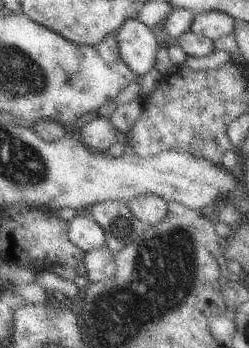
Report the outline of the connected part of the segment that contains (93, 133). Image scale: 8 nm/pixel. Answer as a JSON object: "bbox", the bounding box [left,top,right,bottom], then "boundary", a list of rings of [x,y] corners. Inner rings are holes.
{"bbox":[77,117,118,152],"boundary":[[[97,117],[77,130],[77,137],[88,148],[108,152],[110,146],[117,142],[118,129],[109,118]]]}

